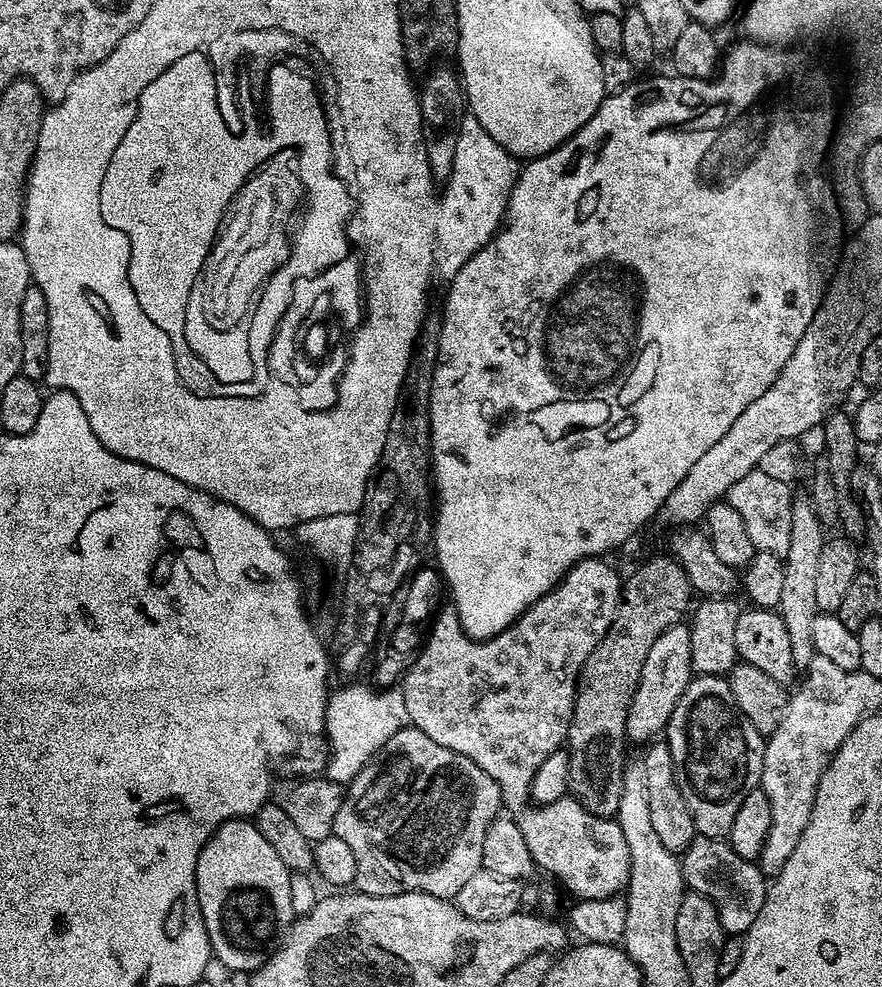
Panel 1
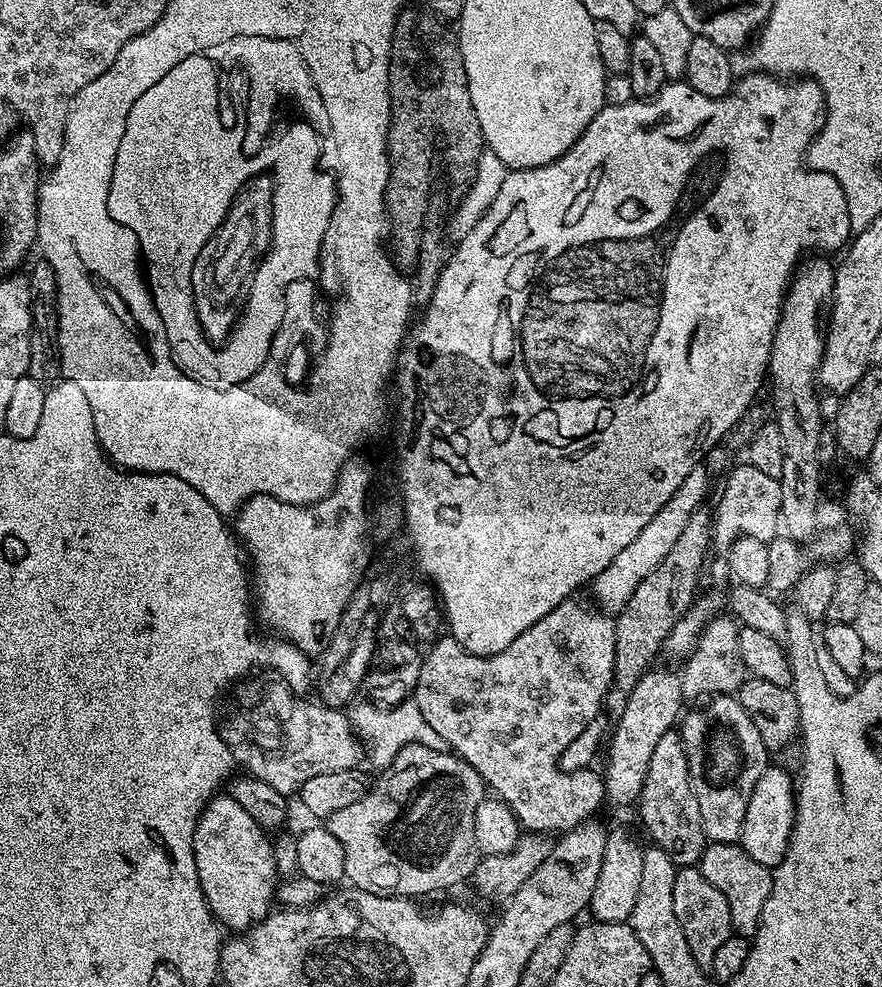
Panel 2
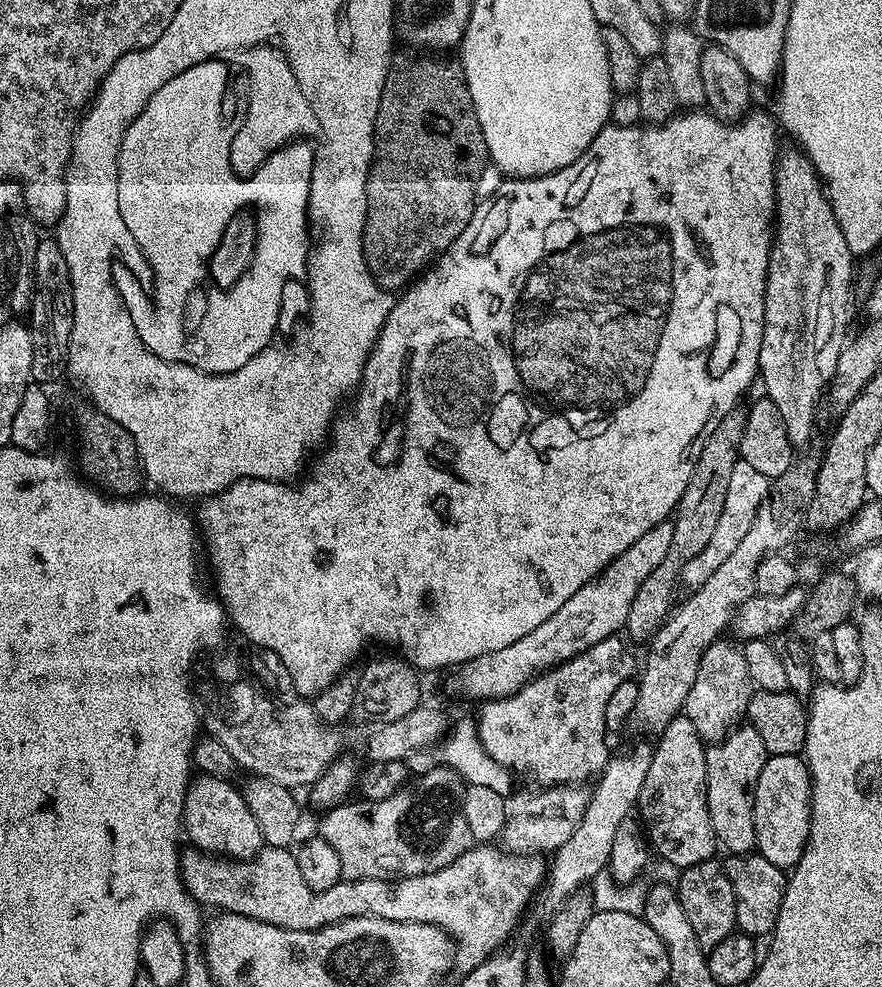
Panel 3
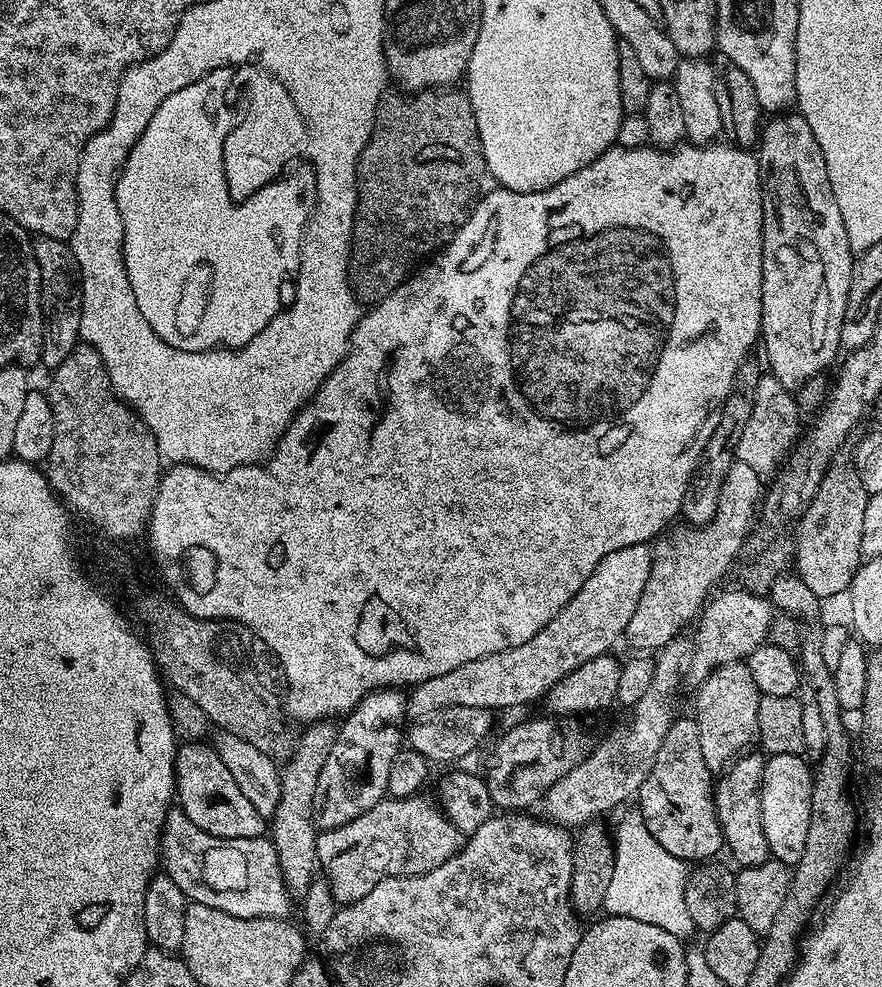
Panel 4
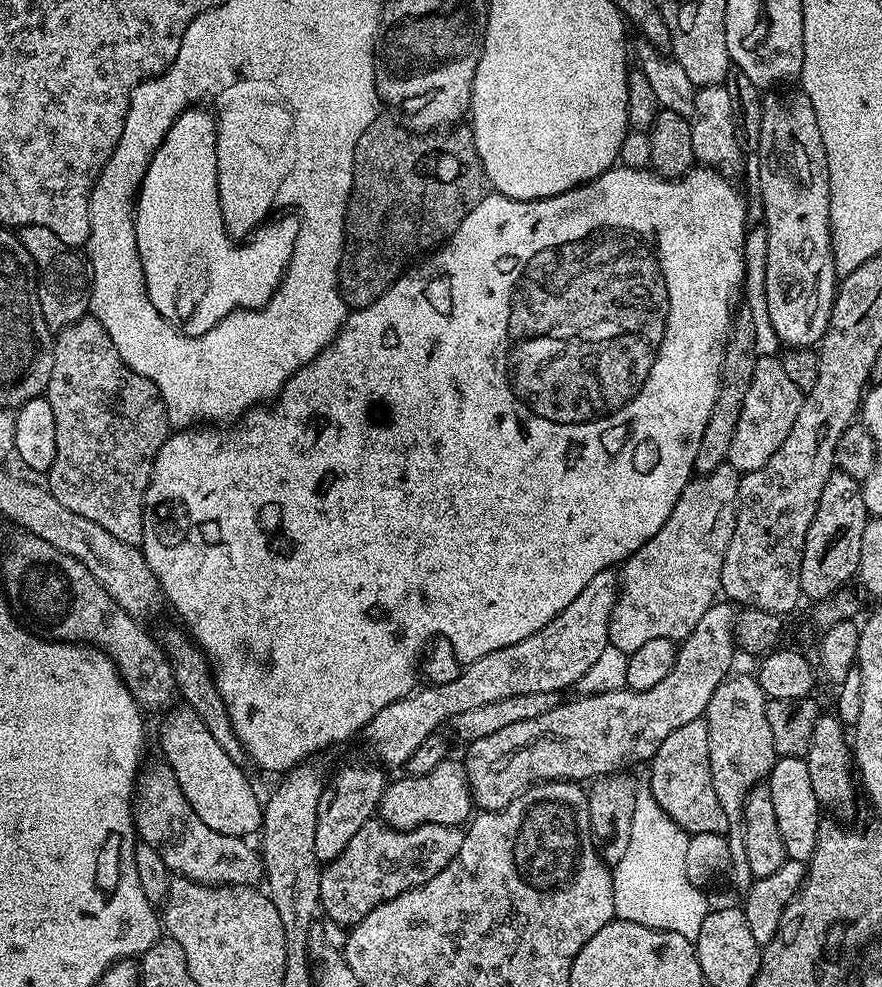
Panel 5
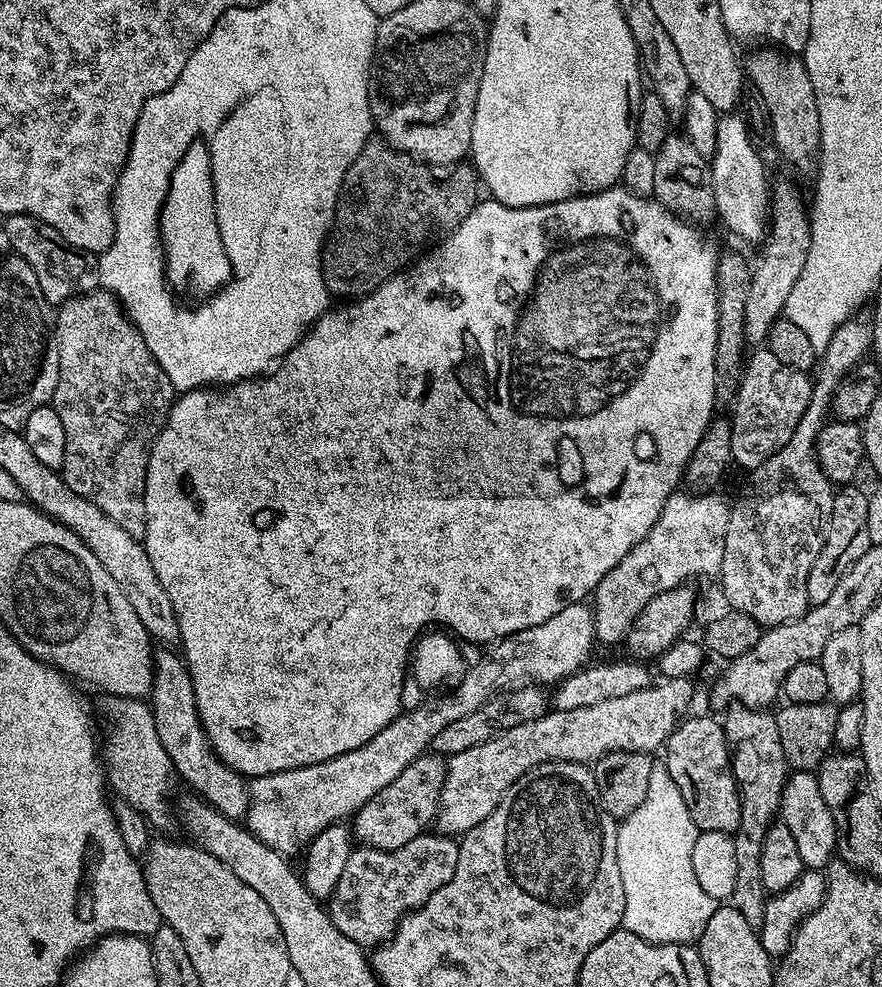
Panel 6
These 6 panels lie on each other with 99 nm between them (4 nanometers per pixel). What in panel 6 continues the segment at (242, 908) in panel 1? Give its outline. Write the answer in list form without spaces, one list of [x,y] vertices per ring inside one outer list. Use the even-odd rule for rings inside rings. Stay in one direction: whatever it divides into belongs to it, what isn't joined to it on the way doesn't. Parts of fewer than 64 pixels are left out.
[[[157,651],[152,662],[150,707],[154,714],[154,726],[158,726],[158,739],[162,742],[162,750],[170,754],[175,775],[179,779],[181,776],[192,787],[189,789],[195,795],[228,820],[239,821],[248,815],[248,784],[240,773],[233,768],[227,768],[208,745],[194,702],[194,688],[188,674],[188,666],[183,659],[170,652],[172,651]]]

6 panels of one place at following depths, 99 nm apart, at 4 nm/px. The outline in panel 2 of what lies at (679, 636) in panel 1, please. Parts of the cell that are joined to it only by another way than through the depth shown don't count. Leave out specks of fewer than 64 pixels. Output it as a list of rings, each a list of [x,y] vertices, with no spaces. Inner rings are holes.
[[[659,666],[644,673],[644,677],[627,693],[624,709],[614,720],[608,750],[608,769],[603,769],[604,790],[609,801],[616,804],[635,805],[640,799],[640,791],[646,782],[646,770],[650,770],[650,758],[654,746],[662,739],[662,734],[673,731],[685,703],[684,691],[680,689],[680,677],[674,671],[667,672]]]

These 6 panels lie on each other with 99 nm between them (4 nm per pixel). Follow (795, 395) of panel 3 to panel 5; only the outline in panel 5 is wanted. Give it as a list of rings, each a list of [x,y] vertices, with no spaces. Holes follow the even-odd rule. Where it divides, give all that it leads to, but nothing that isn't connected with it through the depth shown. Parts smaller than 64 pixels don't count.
[[[802,90],[784,92],[781,96],[768,94],[763,97],[764,113],[762,114],[762,134],[760,135],[760,204],[764,207],[764,228],[768,231],[768,245],[764,248],[764,308],[768,311],[768,324],[772,332],[788,348],[812,348],[824,339],[828,323],[832,317],[832,307],[836,301],[838,273],[836,259],[832,249],[832,231],[830,230],[830,170],[826,162],[826,146],[822,146],[822,130],[818,130],[818,118],[810,98]]]

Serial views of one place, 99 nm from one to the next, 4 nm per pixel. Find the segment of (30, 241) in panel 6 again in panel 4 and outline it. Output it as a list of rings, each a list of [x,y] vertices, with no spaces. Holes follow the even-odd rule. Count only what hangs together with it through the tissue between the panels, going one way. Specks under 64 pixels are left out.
[[[36,236],[32,241],[32,249],[40,271],[40,309],[44,315],[45,326],[39,363],[45,364],[48,370],[55,370],[58,366],[62,366],[62,362],[66,362],[66,358],[77,348],[80,340],[80,311],[82,310],[80,267],[76,264],[76,256],[71,247],[65,241],[55,240],[49,236]]]

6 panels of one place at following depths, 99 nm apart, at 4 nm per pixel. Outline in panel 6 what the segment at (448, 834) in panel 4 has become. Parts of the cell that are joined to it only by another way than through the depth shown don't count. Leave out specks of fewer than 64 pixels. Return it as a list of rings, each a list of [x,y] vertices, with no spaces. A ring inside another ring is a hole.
[[[443,834],[422,835],[389,852],[357,847],[342,870],[342,878],[338,878],[338,886],[334,886],[326,911],[346,938],[365,950],[375,949],[392,939],[401,918],[421,908],[430,894],[442,890],[454,878],[459,853],[459,843]]]

